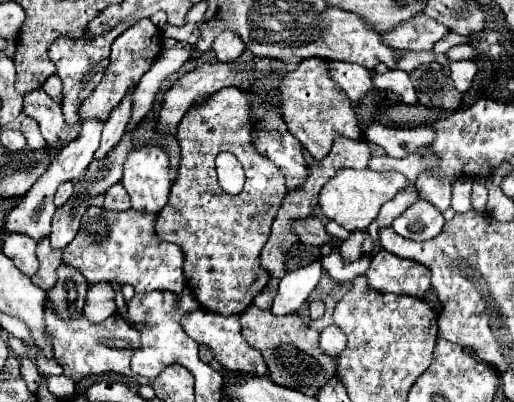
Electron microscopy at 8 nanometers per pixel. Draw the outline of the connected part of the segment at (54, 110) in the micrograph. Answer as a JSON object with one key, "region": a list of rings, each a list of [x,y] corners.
{"region":[[[42,89],[24,95],[24,113],[40,123],[40,131],[52,149],[62,149],[80,135],[80,123],[68,127],[60,105],[50,99]]]}

